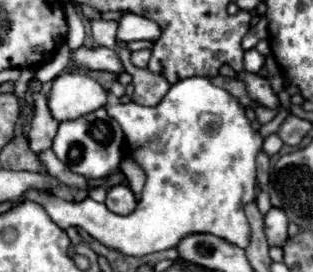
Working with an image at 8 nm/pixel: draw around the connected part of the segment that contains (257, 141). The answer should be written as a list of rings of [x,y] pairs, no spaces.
[[[193,76],[175,82],[157,106],[139,106],[135,102],[105,106],[113,116],[129,142],[129,158],[145,172],[145,186],[141,202],[135,212],[127,216],[99,214],[99,202],[85,198],[81,202],[65,202],[53,196],[49,190],[27,190],[21,200],[33,200],[45,208],[49,218],[63,230],[69,226],[87,230],[93,238],[109,248],[115,248],[127,256],[145,256],[151,252],[175,248],[177,242],[195,232],[215,234],[235,246],[245,248],[249,244],[249,222],[243,208],[255,200],[255,158],[261,150],[263,138],[251,128],[245,108],[227,90],[213,86],[203,76]]]

